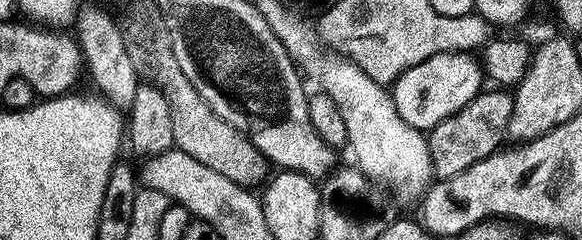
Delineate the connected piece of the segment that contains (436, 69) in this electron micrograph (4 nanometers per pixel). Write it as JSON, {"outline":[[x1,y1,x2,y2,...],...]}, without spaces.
{"outline":[[471,52,440,53,418,63,418,67,410,67,410,71,406,71,390,86,398,115,410,123,410,127,430,131,442,119,462,111,470,99,478,96,486,81,481,62,477,58,475,61,474,57]]}

